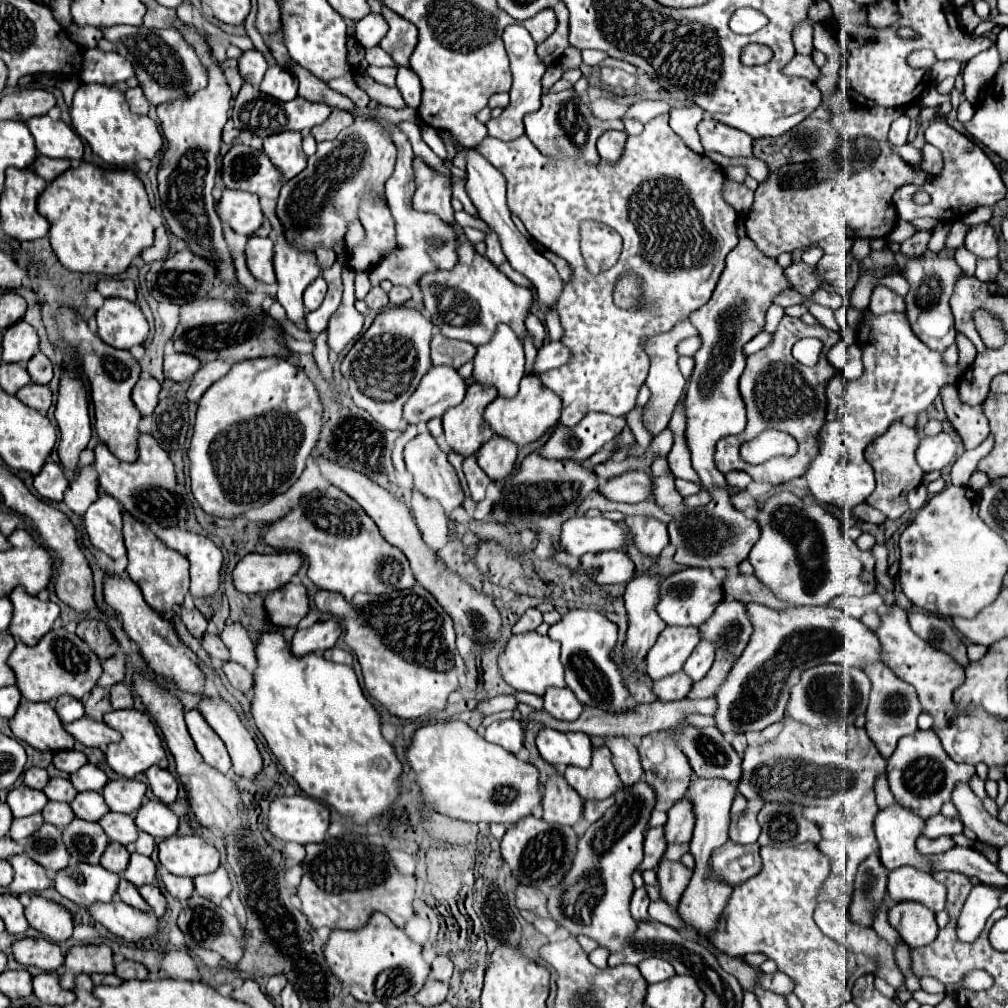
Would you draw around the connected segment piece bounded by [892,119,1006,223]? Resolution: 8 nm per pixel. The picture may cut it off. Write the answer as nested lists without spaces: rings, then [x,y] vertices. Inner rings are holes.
[[[938,119],[938,121],[932,121],[930,127],[926,129],[926,141],[942,151],[944,167],[942,167],[942,171],[938,175],[934,175],[924,185],[902,185],[894,193],[892,201],[896,205],[896,211],[898,211],[900,219],[912,221],[916,217],[926,217],[928,215],[928,217],[934,217],[938,221],[952,223],[952,221],[962,219],[966,213],[974,211],[976,207],[994,205],[1000,199],[1004,199],[1006,187],[1004,187],[1004,183],[1002,183],[1002,179],[1000,179],[994,163],[968,137],[964,137],[962,133],[958,133],[956,129],[952,129],[946,121]],[[916,191],[926,191],[930,195],[930,203],[926,203],[926,205],[914,203],[912,197],[914,197]]]

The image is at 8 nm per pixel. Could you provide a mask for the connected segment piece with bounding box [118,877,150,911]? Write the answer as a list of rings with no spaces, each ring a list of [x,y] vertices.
[[[120,877],[120,885],[118,885],[118,897],[120,897],[124,903],[128,903],[128,905],[140,909],[140,911],[150,911],[148,903],[146,903],[146,901],[140,897],[140,893],[138,893],[138,887],[136,887],[134,883],[124,881],[122,877]]]

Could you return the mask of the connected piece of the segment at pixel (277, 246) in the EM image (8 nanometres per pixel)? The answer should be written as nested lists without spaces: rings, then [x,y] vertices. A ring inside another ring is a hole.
[[[276,213],[268,215],[272,229],[276,231],[276,241],[274,241],[274,271],[278,277],[278,303],[286,309],[286,315],[290,321],[300,321],[304,317],[304,305],[302,305],[302,293],[304,289],[320,275],[320,265],[316,263],[316,253],[314,251],[300,251],[300,247],[292,247],[284,239],[284,227],[280,227],[280,219]]]

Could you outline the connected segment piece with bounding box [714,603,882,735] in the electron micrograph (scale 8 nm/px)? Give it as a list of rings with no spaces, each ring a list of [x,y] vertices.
[[[758,603],[746,605],[754,625],[748,647],[730,671],[728,679],[716,693],[718,713],[716,725],[724,735],[746,731],[762,731],[782,719],[790,689],[800,681],[800,675],[820,663],[838,663],[862,669],[866,663],[882,661],[880,641],[860,619],[846,615],[834,607],[794,607],[770,609]]]

